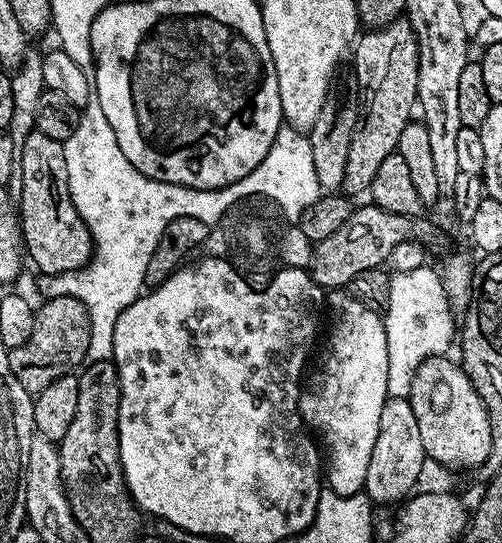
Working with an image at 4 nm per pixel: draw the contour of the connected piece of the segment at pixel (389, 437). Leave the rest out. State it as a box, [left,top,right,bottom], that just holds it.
[363,397,427,503]

